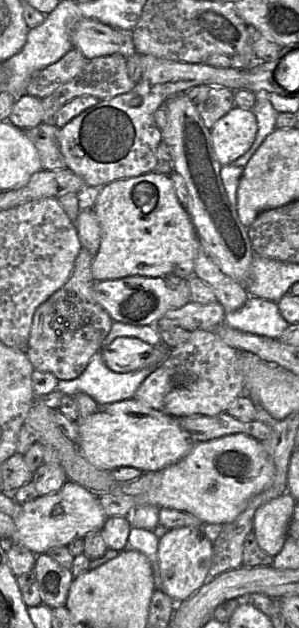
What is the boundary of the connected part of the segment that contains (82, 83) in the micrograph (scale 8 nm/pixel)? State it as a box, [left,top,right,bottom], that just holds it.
[42,54,137,123]

